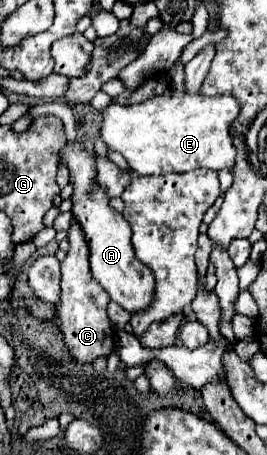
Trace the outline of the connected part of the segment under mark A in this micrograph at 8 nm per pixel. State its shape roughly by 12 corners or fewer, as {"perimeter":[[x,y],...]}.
{"perimeter":[[82,142],[58,152],[94,280],[124,310],[152,300],[132,230]]}

